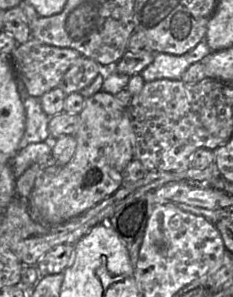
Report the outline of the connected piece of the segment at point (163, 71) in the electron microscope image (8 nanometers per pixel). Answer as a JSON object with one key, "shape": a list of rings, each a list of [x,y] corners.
{"shape":[[[205,39],[183,55],[155,52],[154,60],[141,72],[141,75],[145,82],[158,79],[181,80],[190,65],[201,61],[211,52]]]}

